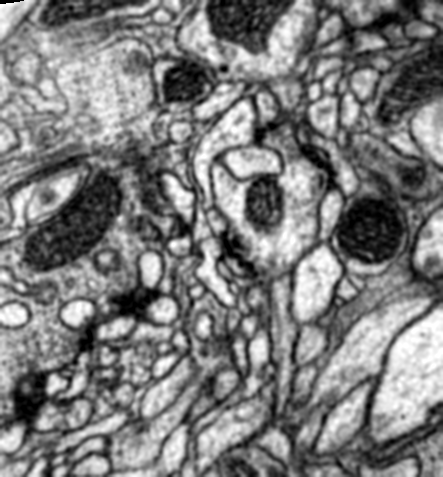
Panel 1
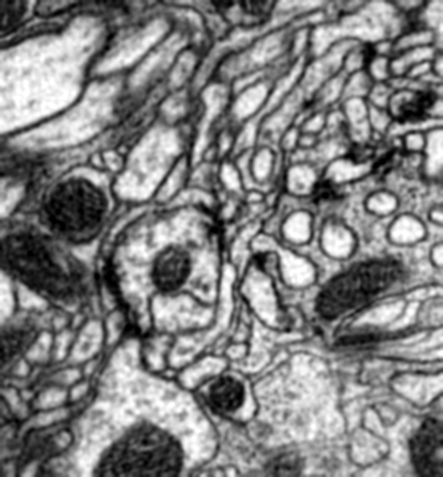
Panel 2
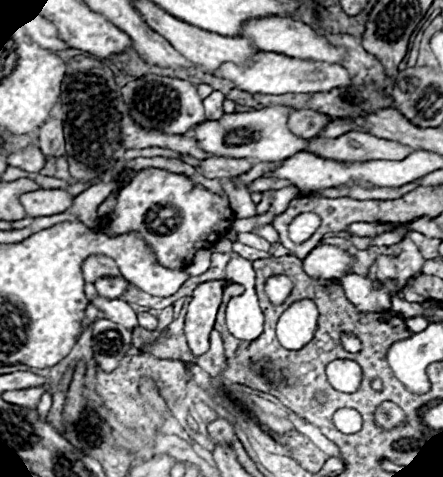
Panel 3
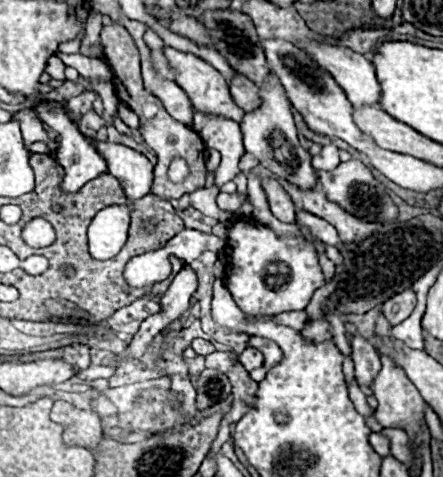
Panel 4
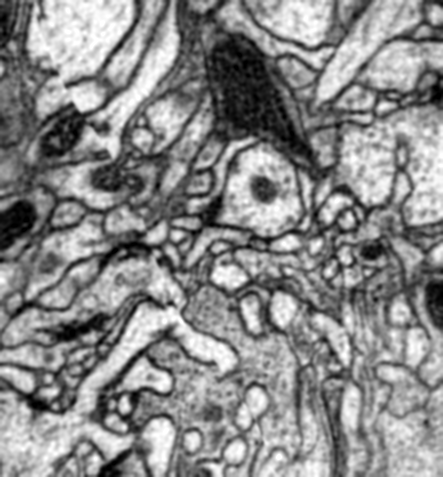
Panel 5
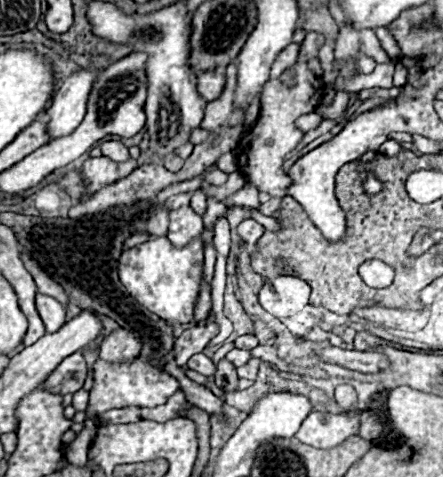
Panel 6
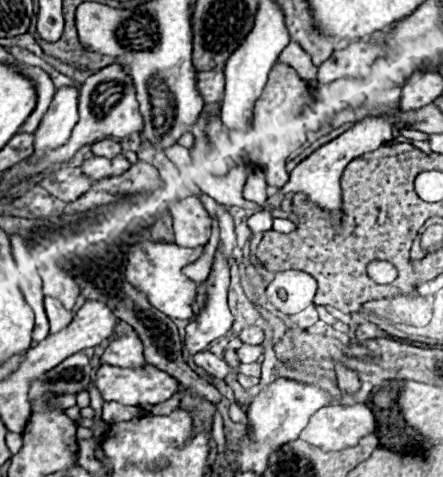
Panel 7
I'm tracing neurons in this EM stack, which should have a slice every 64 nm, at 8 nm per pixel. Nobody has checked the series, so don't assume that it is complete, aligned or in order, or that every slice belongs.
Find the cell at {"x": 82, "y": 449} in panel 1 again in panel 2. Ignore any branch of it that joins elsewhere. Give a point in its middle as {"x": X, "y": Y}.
{"x": 378, "y": 68}

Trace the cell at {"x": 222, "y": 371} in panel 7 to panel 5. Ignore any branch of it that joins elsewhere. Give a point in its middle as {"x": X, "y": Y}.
{"x": 348, "y": 221}

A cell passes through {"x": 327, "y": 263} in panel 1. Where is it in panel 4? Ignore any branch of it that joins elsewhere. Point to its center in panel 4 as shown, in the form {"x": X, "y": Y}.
{"x": 269, "y": 133}

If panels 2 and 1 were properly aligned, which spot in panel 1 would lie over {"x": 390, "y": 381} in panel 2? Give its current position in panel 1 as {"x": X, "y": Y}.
{"x": 25, "y": 139}

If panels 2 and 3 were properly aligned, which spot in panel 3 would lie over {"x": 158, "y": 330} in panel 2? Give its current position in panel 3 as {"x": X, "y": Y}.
{"x": 111, "y": 248}

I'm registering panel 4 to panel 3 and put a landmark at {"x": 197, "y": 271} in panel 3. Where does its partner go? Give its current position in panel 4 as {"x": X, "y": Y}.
{"x": 211, "y": 278}

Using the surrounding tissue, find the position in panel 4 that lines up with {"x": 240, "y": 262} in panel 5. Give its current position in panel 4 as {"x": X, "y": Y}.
{"x": 204, "y": 255}

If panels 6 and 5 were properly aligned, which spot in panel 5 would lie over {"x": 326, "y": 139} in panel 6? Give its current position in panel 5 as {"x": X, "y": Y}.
{"x": 117, "y": 335}

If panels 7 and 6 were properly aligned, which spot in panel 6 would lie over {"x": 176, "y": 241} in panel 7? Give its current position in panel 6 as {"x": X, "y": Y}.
{"x": 170, "y": 244}

